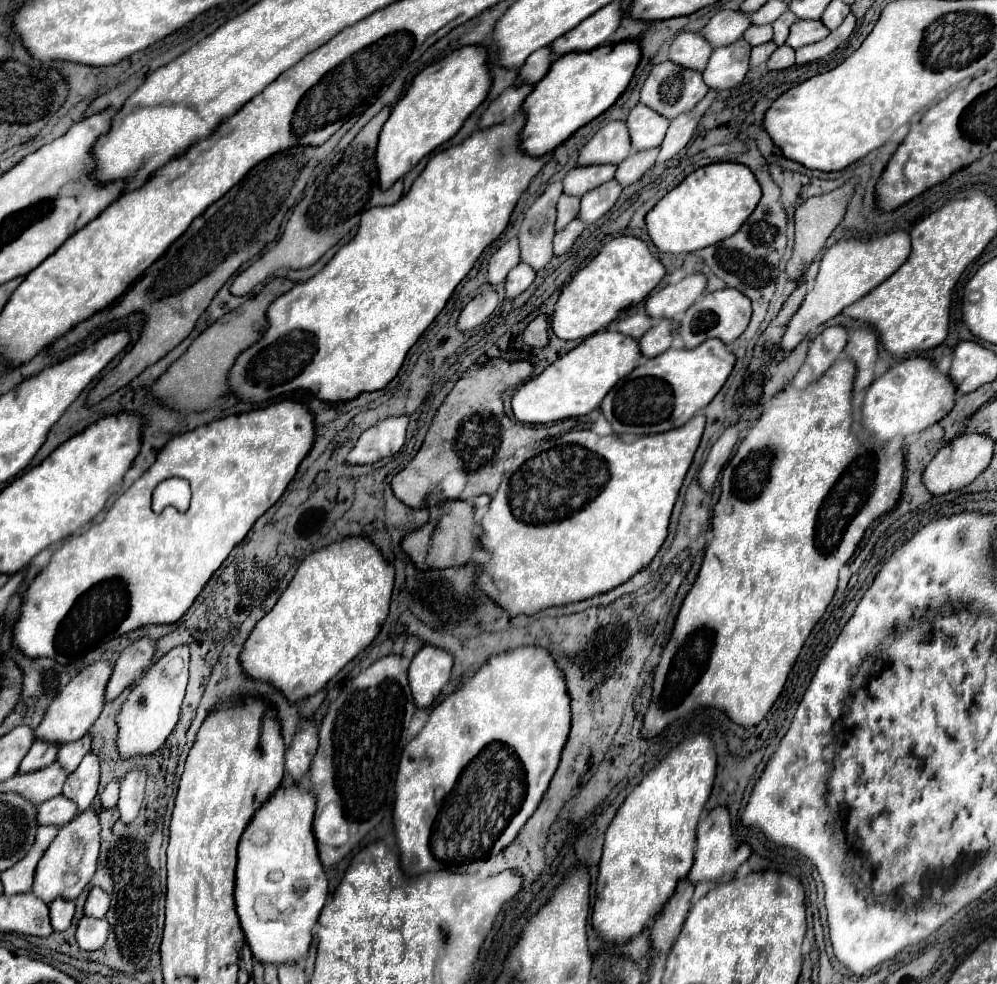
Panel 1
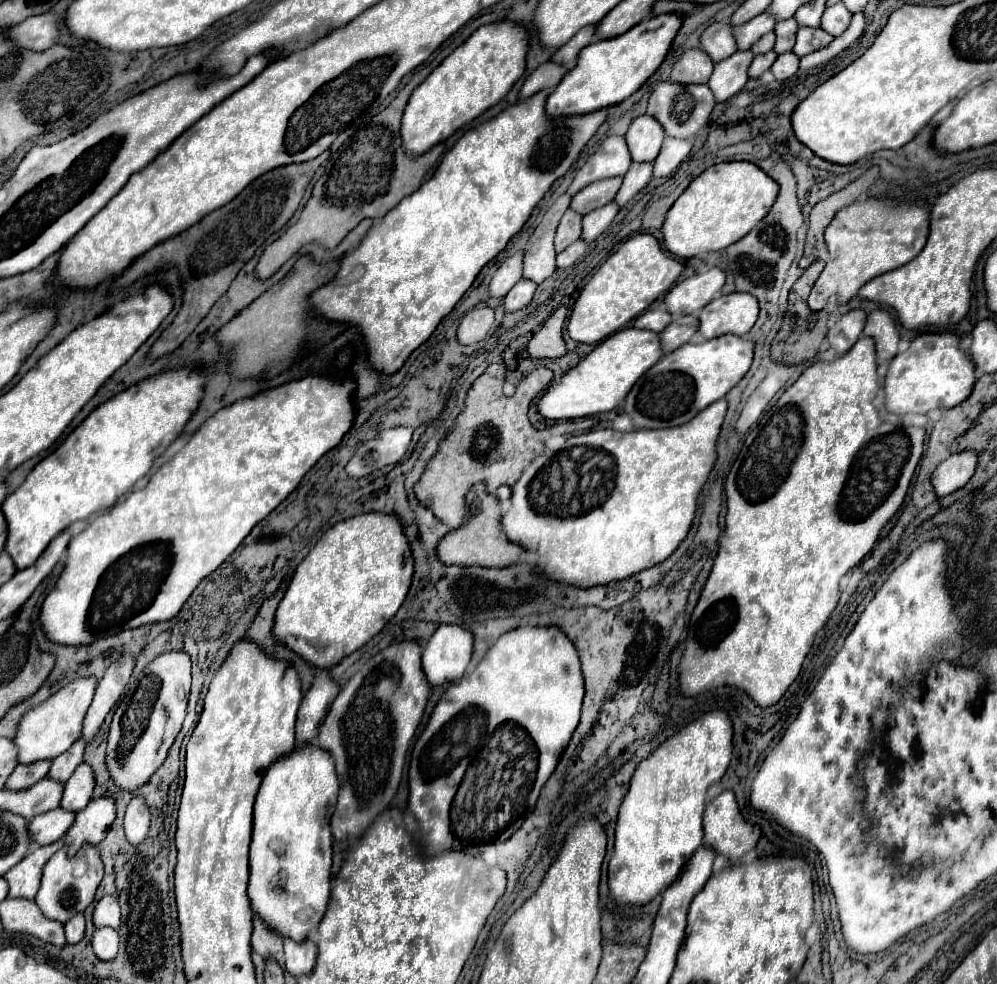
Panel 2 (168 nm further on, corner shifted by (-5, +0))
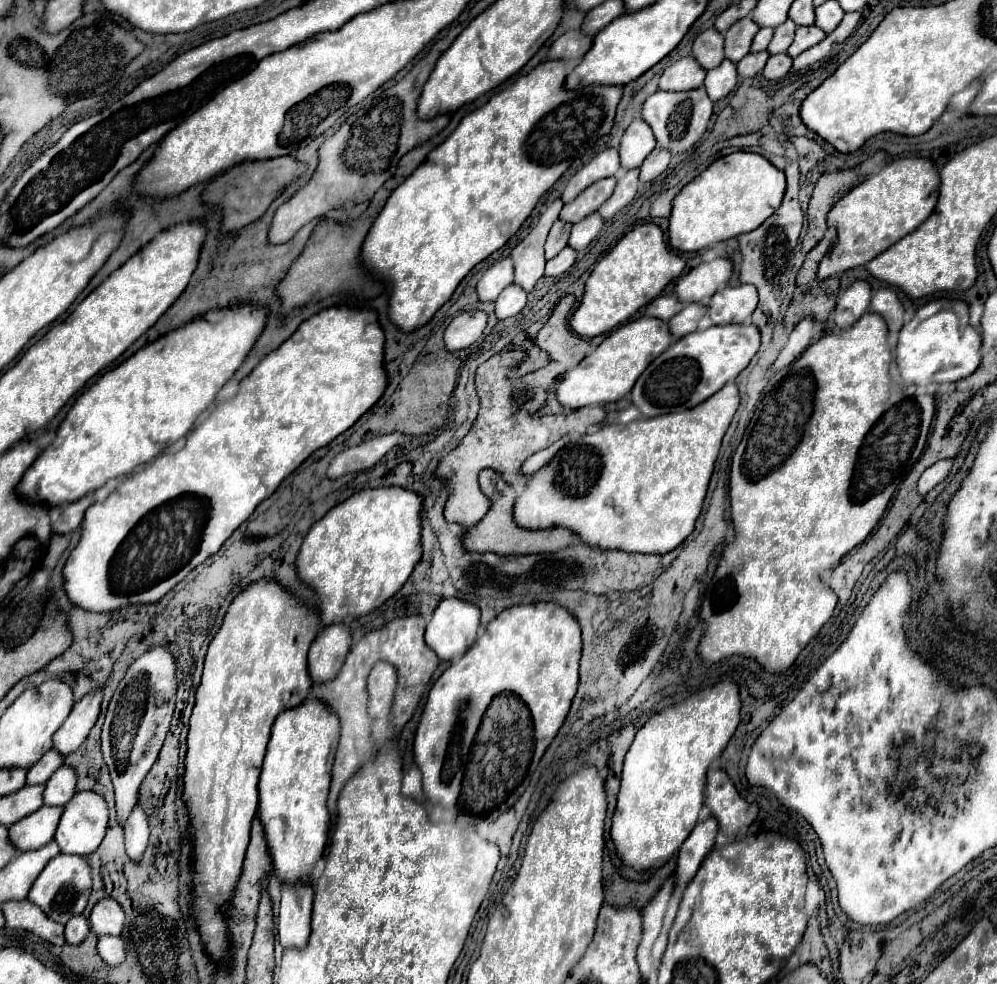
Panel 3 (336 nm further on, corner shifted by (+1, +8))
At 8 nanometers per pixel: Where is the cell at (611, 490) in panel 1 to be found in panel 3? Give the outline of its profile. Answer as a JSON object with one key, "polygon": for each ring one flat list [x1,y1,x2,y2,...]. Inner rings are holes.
{"polygon":[[735,382,725,384,703,404,657,418,639,418,629,424,607,424,595,434,575,438,545,468,535,472,525,492,515,500,515,522,523,528,543,530,563,526,581,534,581,540,597,548,617,548,641,554,665,554,677,548,695,528,709,488,721,440,741,404]]}

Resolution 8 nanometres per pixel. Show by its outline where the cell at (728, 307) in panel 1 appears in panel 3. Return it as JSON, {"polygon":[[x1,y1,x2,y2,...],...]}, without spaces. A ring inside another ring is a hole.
{"polygon":[[753,284,727,286,719,290,709,304,713,324,747,324,757,308,757,288]]}

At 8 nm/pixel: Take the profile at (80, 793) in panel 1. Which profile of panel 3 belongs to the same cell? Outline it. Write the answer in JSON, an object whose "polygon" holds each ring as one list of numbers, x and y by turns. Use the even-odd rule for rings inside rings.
{"polygon":[[61,766,45,784,45,790,43,790,45,806,65,806,75,794,75,782,77,782,77,776,73,768]]}

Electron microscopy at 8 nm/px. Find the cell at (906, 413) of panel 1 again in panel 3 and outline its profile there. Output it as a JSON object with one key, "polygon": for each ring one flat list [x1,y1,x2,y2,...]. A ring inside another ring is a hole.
{"polygon":[[935,298,923,304,901,328,897,344,897,366,905,384,955,382,981,364,981,334,969,324,969,304,953,298]]}

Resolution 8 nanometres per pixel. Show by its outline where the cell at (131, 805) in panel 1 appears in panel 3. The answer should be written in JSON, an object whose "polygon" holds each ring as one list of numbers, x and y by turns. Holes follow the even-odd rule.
{"polygon":[[135,806,131,816,125,822,125,850,129,852,131,862,139,862,143,858,143,852,147,848,149,840,149,826,147,826,147,816,141,810,141,806]]}

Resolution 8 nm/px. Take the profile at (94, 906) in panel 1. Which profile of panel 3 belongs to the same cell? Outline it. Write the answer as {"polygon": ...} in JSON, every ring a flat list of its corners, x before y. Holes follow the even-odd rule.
{"polygon":[[103,898,95,904,89,922,97,936,119,936,125,926,125,912,113,898]]}

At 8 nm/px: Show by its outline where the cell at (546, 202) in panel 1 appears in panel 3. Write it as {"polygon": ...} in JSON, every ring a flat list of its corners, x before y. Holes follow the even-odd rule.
{"polygon":[[553,200,547,210,541,214,537,226,529,232,529,236,519,242,513,252,511,260,515,264,515,284,521,286,525,292,531,292,539,278,543,276,545,270,545,256,543,256,543,246,545,238,553,226,553,222,559,218,559,212,563,208,561,200]]}

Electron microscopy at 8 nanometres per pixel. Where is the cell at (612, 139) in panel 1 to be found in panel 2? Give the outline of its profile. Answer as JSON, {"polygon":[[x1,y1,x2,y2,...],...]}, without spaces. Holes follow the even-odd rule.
{"polygon":[[609,136,601,142,599,150,589,156,589,160,583,164,583,168,577,172,575,180,569,186,569,194,573,196,583,186,609,178,609,176,623,176,627,168,631,166,631,154,627,150,627,142,623,136]]}

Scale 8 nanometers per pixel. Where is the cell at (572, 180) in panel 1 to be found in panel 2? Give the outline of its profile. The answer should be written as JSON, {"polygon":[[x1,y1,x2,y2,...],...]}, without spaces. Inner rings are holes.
{"polygon":[[621,176,619,178,605,178,599,182,593,182,591,186,579,190,571,198,571,208,579,214,589,214,591,210,611,202,621,186]]}

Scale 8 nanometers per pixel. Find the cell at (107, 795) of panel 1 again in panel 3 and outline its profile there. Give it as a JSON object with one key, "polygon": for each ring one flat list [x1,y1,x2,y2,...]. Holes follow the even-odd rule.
{"polygon":[[77,792,65,806,55,840,65,854,89,856,107,830,107,804,95,792]]}

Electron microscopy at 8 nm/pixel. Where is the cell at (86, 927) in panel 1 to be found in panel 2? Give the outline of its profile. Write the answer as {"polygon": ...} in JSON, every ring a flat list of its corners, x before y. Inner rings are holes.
{"polygon":[[107,926,95,928,95,932,91,936,91,946,93,946,93,952,97,958,111,960,117,954,117,946,119,946,117,930,111,930]]}

